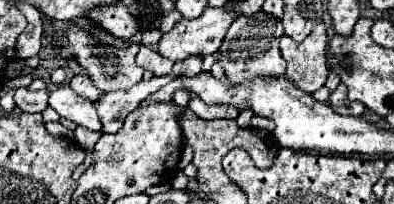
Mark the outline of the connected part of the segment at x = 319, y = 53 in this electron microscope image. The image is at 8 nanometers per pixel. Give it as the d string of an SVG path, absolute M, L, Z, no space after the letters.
M318 22L304 42L294 42L290 36L280 38L280 52L286 60L286 78L298 88L316 92L328 78L326 68L326 24Z

